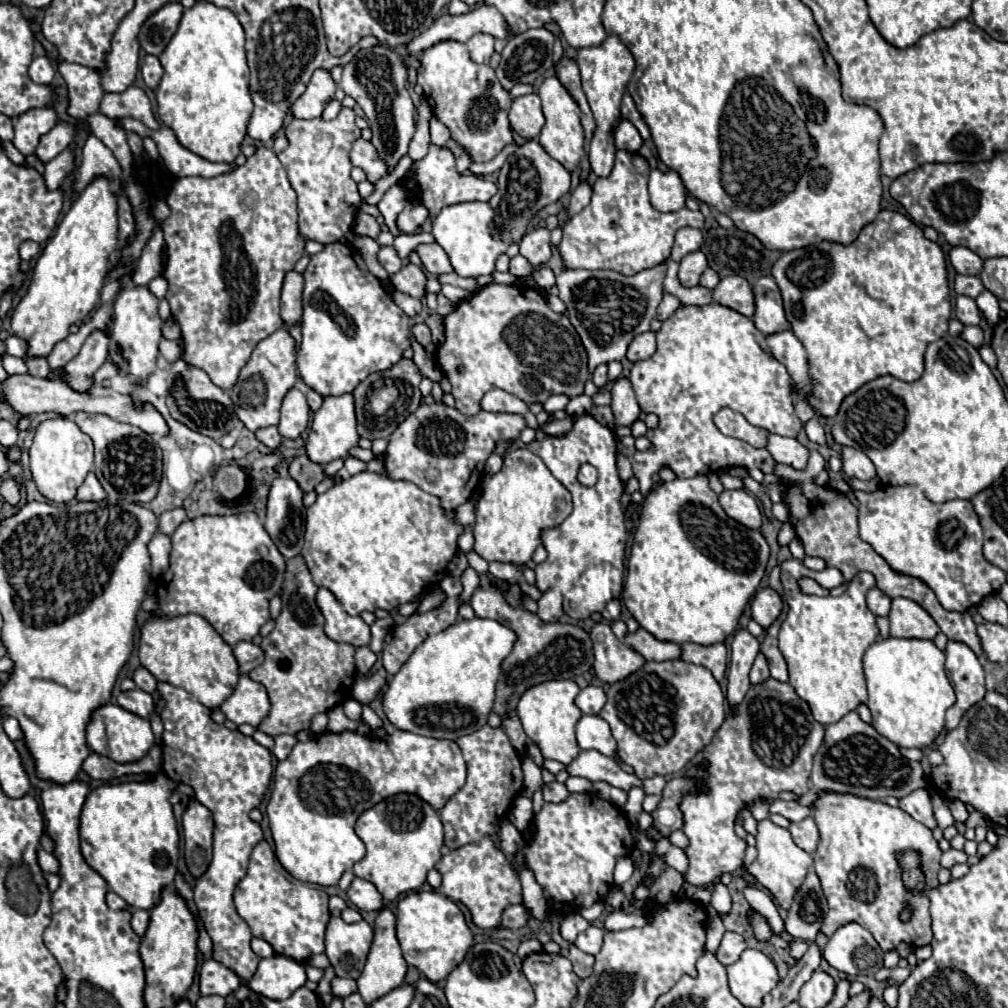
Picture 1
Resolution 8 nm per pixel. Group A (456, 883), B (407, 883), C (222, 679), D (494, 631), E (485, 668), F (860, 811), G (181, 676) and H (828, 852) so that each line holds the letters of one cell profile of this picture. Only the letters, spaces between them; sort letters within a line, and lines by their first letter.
A
B
C G
D E
F H

